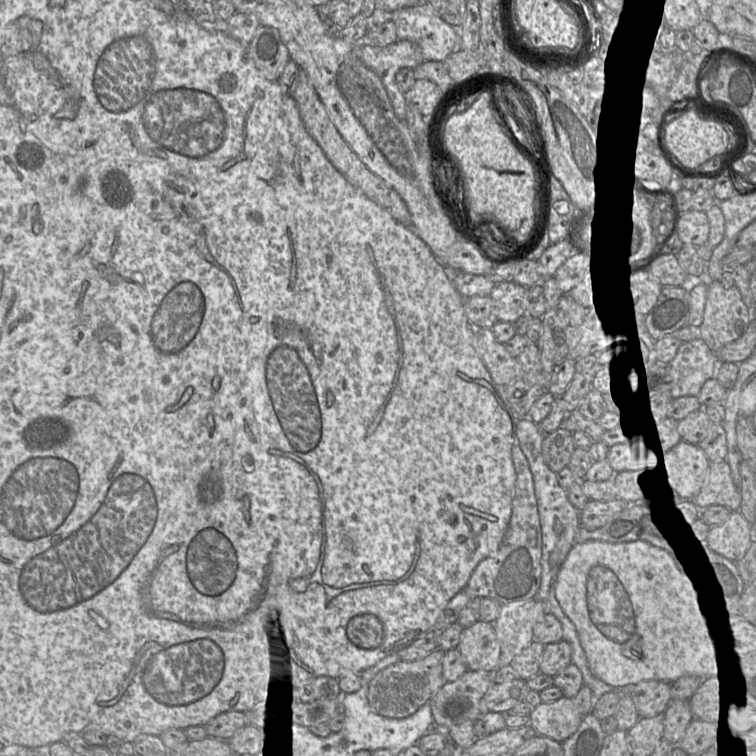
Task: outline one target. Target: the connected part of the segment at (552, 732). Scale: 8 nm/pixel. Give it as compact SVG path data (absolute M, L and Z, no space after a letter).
M562 697L555 702L542 702L536 706L529 715L529 725L538 735L563 743L576 732L582 718L573 699Z

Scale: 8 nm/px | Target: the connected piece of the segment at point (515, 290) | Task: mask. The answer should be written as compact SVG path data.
M513 280L496 284L490 297L494 302L498 321L514 323L521 316L527 314L529 288Z

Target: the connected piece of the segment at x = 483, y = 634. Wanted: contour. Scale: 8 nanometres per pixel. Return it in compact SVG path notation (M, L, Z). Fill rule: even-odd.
M479 620L464 628L457 649L469 670L494 672L499 667L500 644L492 623Z

